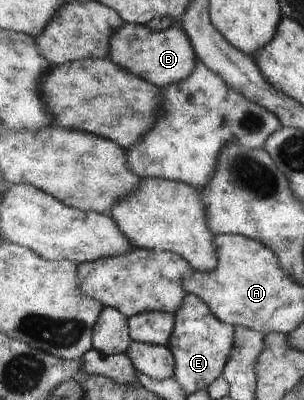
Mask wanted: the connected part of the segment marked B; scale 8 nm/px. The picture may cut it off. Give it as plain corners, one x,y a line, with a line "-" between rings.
124,24
112,36
108,58
124,69
160,87
170,87
186,81
197,66
196,51
182,26
172,25
164,31
150,31
144,25

